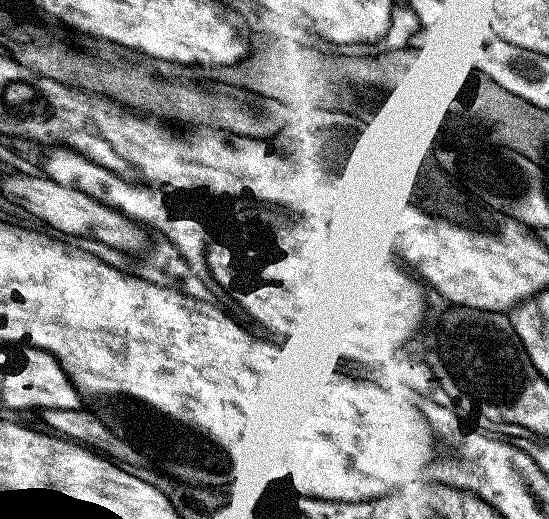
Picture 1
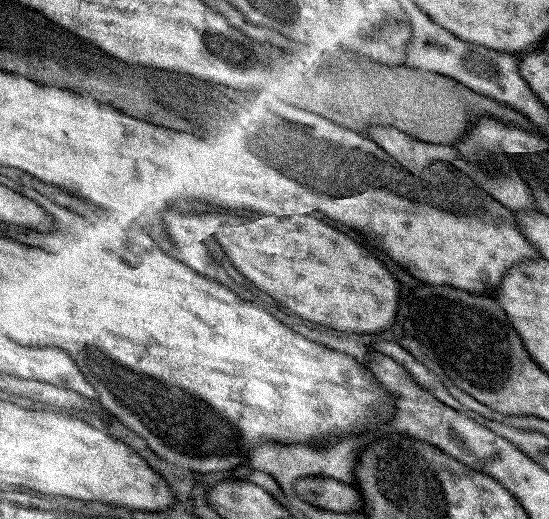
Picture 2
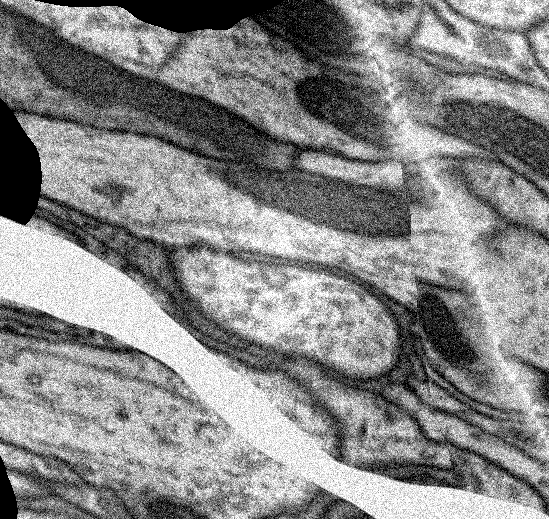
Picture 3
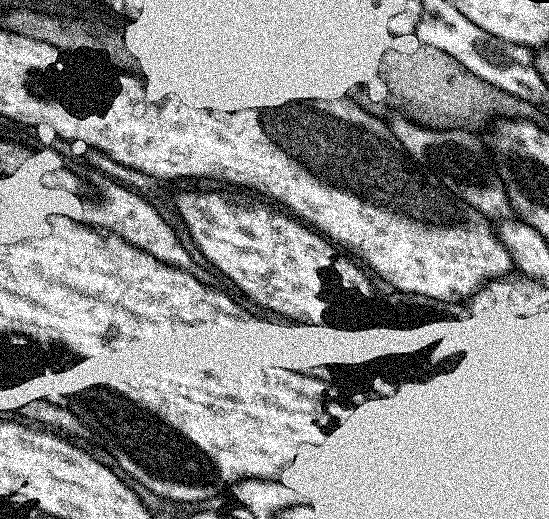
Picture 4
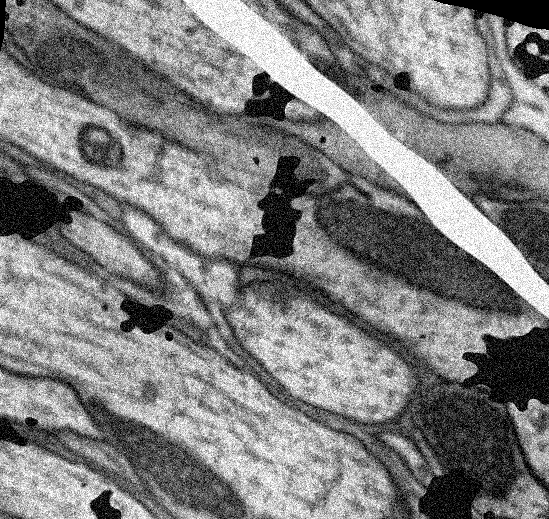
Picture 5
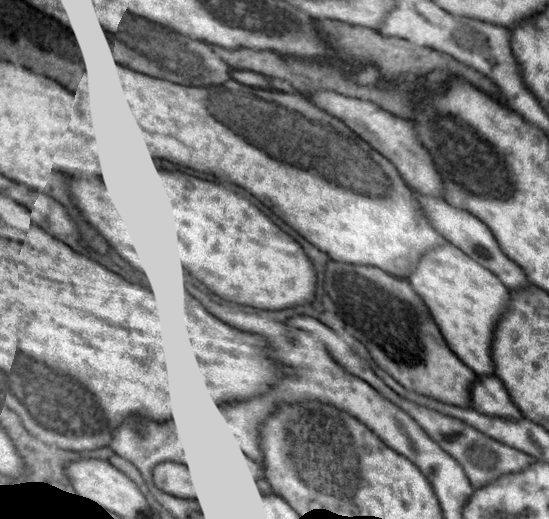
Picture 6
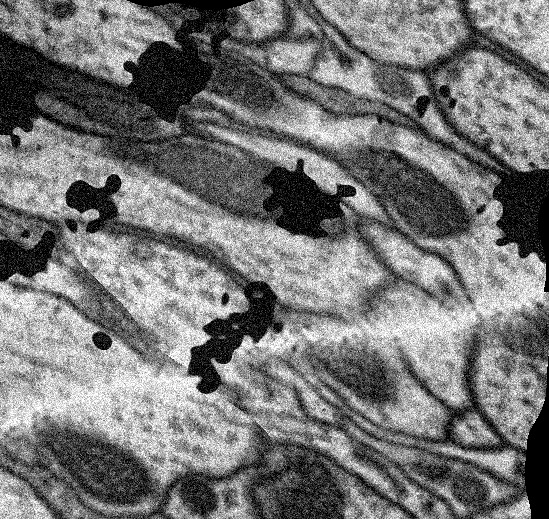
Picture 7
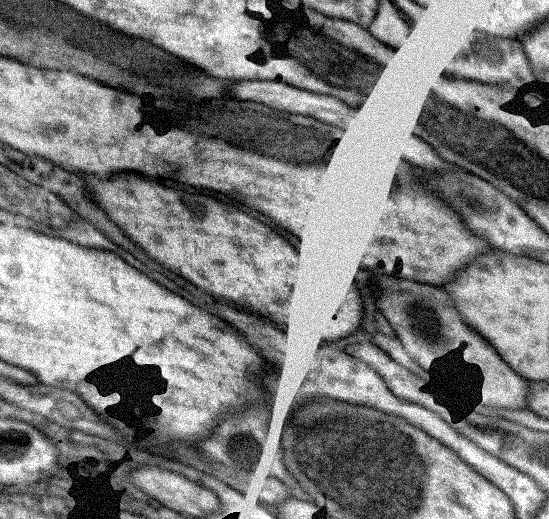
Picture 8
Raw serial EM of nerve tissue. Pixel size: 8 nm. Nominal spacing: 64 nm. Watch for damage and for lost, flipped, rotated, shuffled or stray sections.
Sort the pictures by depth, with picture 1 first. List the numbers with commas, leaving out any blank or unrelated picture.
1, 5, 4, 2, 6, 7, 3, 8

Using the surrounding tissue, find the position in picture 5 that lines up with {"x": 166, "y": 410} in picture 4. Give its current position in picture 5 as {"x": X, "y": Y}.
{"x": 192, "y": 441}

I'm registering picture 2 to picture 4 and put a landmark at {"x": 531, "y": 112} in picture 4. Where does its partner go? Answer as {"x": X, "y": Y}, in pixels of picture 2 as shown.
{"x": 525, "y": 123}

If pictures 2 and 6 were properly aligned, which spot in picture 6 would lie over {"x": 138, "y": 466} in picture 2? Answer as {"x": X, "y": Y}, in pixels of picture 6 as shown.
{"x": 10, "y": 443}

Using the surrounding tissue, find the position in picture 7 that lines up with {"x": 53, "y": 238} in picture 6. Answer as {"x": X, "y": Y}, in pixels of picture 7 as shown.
{"x": 86, "y": 314}

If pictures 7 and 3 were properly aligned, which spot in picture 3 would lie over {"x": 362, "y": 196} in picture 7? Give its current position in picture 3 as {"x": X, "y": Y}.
{"x": 481, "y": 150}

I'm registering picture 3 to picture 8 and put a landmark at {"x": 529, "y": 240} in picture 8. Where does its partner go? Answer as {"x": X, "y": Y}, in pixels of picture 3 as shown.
{"x": 531, "y": 207}

